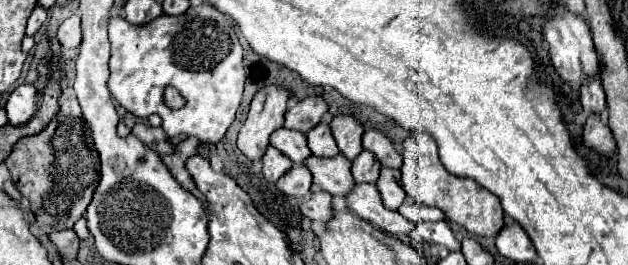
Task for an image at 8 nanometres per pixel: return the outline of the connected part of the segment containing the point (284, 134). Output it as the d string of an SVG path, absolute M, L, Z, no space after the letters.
M289 128L275 130L271 134L271 146L275 146L279 152L283 152L287 158L291 158L295 164L303 164L311 156L305 134L297 132L297 130L289 130Z

